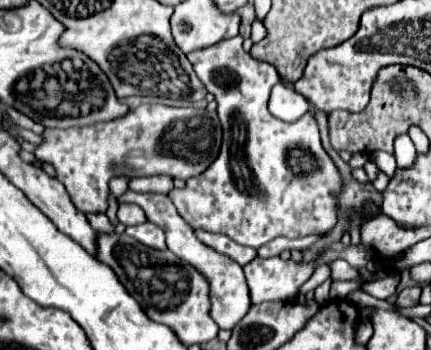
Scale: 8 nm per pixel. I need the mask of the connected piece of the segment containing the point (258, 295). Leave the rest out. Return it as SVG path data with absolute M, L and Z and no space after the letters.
M255 257L243 267L253 303L279 301L293 297L299 287L311 277L315 265L295 263L293 259L283 261L281 257L261 259Z

